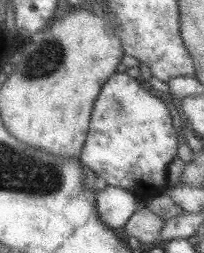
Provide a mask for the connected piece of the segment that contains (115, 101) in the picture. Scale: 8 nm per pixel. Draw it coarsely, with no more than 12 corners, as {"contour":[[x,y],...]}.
{"contour":[[113,73],[78,159],[146,202],[177,136],[163,99]]}

